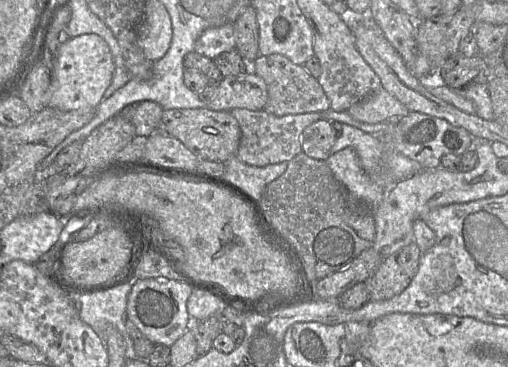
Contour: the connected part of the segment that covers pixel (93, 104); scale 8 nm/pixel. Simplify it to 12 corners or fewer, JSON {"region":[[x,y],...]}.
{"region":[[70,37],[52,61],[48,106],[96,109],[115,65],[106,41]]}

